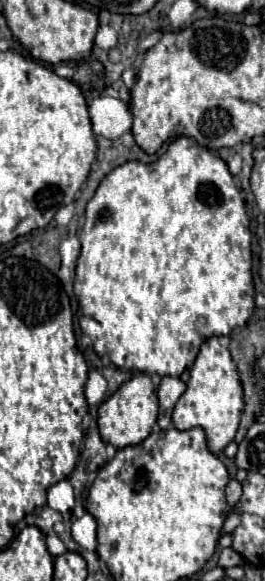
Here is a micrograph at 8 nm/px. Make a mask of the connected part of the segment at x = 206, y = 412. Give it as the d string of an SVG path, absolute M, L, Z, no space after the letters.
M211 337L201 345L195 365L191 369L187 391L179 397L173 411L173 427L179 431L201 427L207 435L207 445L211 453L225 449L235 439L241 413L245 407L241 381L235 363L227 351L227 345L229 345L229 337Z

